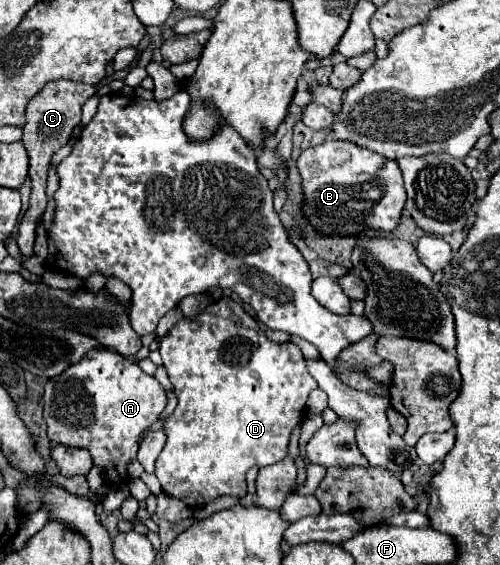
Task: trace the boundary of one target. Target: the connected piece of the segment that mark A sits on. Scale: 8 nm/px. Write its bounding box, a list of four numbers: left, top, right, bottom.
[44,350,166,486]

